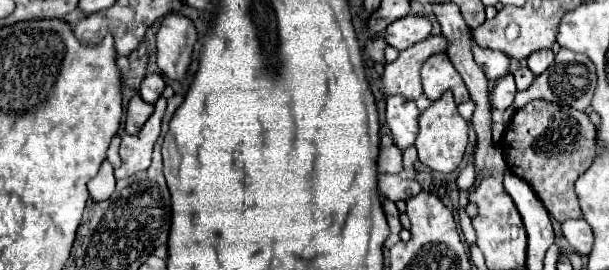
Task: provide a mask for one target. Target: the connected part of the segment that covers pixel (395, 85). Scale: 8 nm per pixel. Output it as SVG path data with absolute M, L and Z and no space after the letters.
M427 37L421 43L415 43L413 47L399 53L399 57L393 63L385 65L385 73L381 77L383 93L385 97L401 95L409 101L417 99L421 93L417 93L417 83L421 83L419 69L427 61L429 55L447 51L447 41L439 37Z

